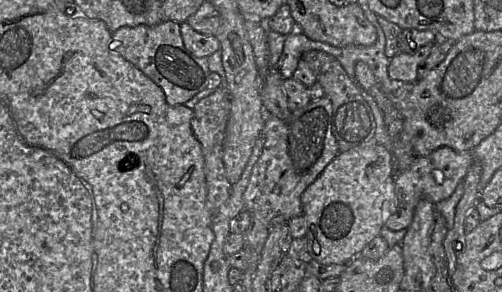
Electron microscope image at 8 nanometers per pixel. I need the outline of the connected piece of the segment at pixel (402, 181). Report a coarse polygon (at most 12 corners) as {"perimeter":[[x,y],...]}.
{"perimeter":[[447,146],[395,172],[385,226],[407,229],[417,204],[449,198],[471,152]]}

